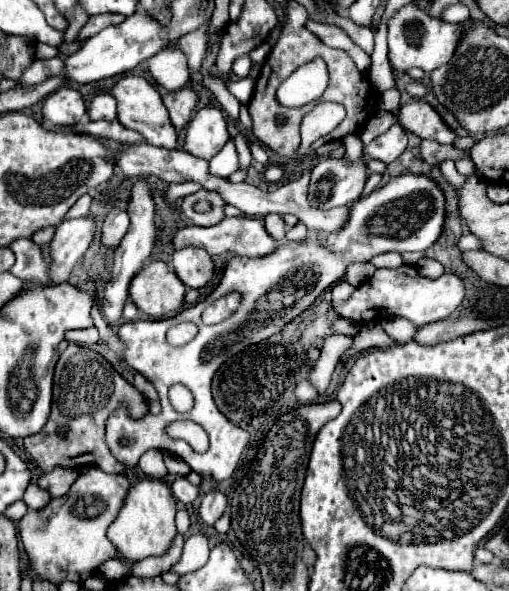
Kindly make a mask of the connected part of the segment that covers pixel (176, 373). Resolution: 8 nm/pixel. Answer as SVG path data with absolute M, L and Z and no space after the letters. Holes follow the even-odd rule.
M400 174L390 178L382 188L374 190L370 196L358 200L352 204L350 220L344 226L344 230L336 234L322 232L320 242L318 238L308 238L302 244L284 242L278 246L270 258L238 258L234 256L222 274L220 284L200 302L194 306L182 310L180 314L164 320L136 320L136 322L124 322L118 328L118 336L126 342L126 362L138 370L148 382L154 384L154 388L160 394L162 414L160 416L144 416L140 420L130 418L125 405L120 405L106 422L106 444L112 450L114 458L126 466L136 468L140 456L148 448L156 450L168 450L176 456L180 456L194 472L198 474L210 474L214 480L226 480L234 474L236 464L240 460L242 450L246 448L250 436L242 428L234 426L226 416L220 414L212 400L210 382L214 372L220 368L220 364L226 358L232 358L240 350L248 348L250 344L262 342L270 338L272 334L280 332L290 320L294 320L300 312L304 312L322 290L338 282L346 266L350 262L368 262L376 254L384 252L414 252L414 250L428 250L444 232L446 224L446 196L442 188L436 184L434 178L424 174ZM226 292L240 292L244 294L244 300L240 308L224 322L216 326L206 326L202 322L202 310L216 298L220 298ZM178 322L194 322L198 326L198 334L192 342L174 348L166 342L166 330L172 324ZM172 384L184 384L194 394L194 408L188 414L178 414L170 400L168 400L168 388ZM174 420L192 420L200 424L208 438L210 448L204 454L198 454L190 448L184 440L172 440L166 436L164 428L168 422ZM130 438L132 442L122 446L120 440Z

